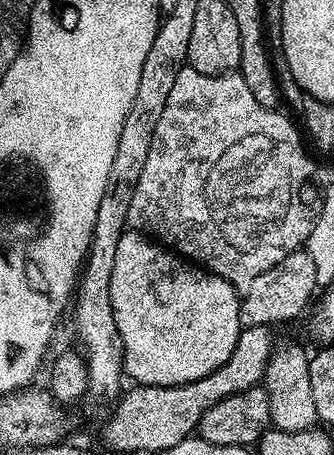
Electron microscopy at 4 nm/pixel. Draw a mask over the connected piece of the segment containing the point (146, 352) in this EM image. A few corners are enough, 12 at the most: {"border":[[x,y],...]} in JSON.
{"border":[[143,233],[110,303],[136,385],[230,359],[241,294]]}

